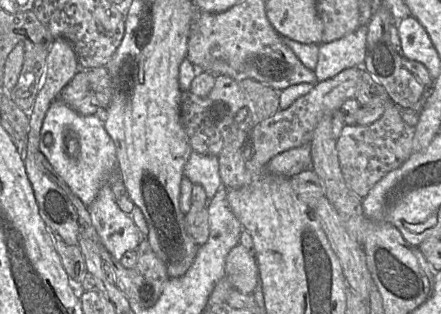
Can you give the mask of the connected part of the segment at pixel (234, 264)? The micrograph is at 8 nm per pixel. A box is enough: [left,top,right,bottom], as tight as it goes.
[225,244,258,294]

